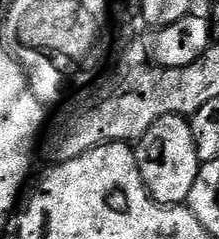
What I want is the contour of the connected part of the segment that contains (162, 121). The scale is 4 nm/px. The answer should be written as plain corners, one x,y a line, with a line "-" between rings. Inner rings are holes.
181,115
161,117
134,144
133,150
141,181
152,199
164,205
186,204
201,166
190,122

